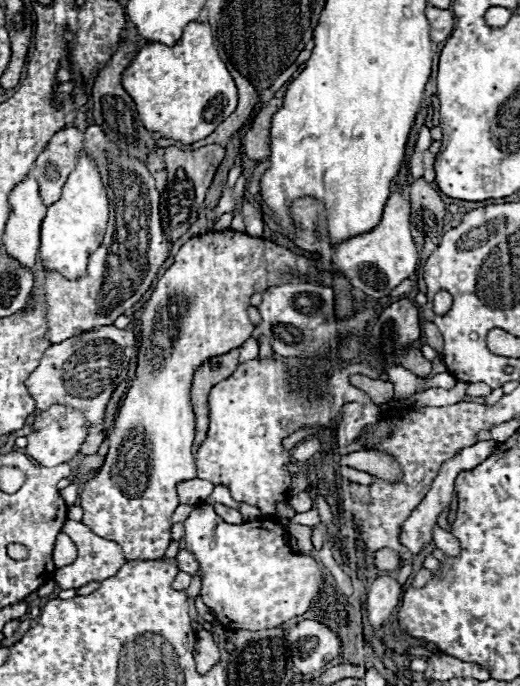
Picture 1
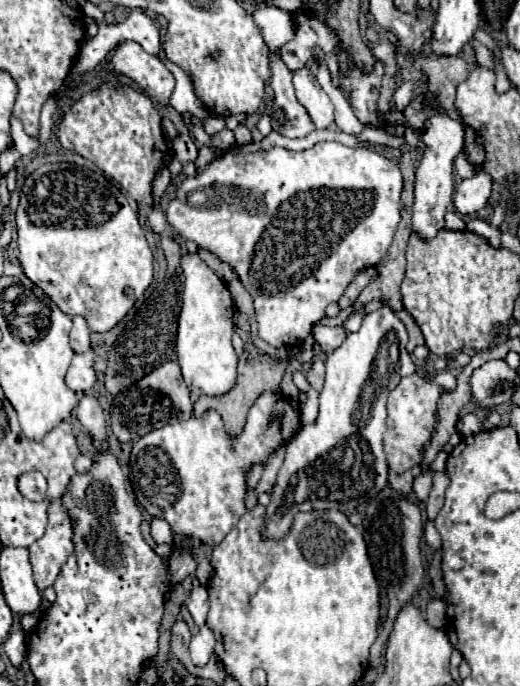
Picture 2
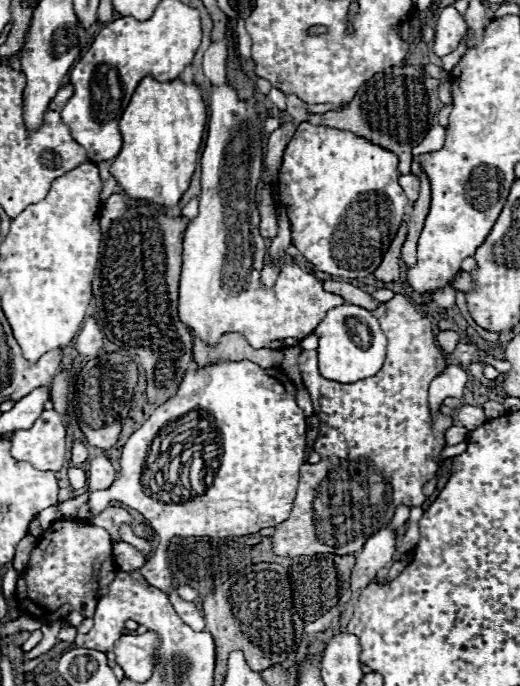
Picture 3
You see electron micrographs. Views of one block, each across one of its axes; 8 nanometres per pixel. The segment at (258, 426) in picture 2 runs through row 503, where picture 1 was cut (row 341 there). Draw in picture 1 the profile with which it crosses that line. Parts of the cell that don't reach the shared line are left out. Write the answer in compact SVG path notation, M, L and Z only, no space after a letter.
M236 230L208 232L190 238L174 258L174 264L156 282L152 296L144 304L140 316L142 332L136 356L136 378L118 408L114 428L110 432L110 446L100 472L88 480L80 494L84 510L84 524L100 538L120 544L126 560L158 560L170 544L170 518L176 510L176 486L184 480L196 478L196 464L192 454L194 442L194 412L190 406L190 386L194 372L210 358L222 356L242 346L252 336L252 322L248 318L250 296L264 292L270 286L292 282L290 270L302 276L318 272L312 260L290 252L274 242L248 236Z

